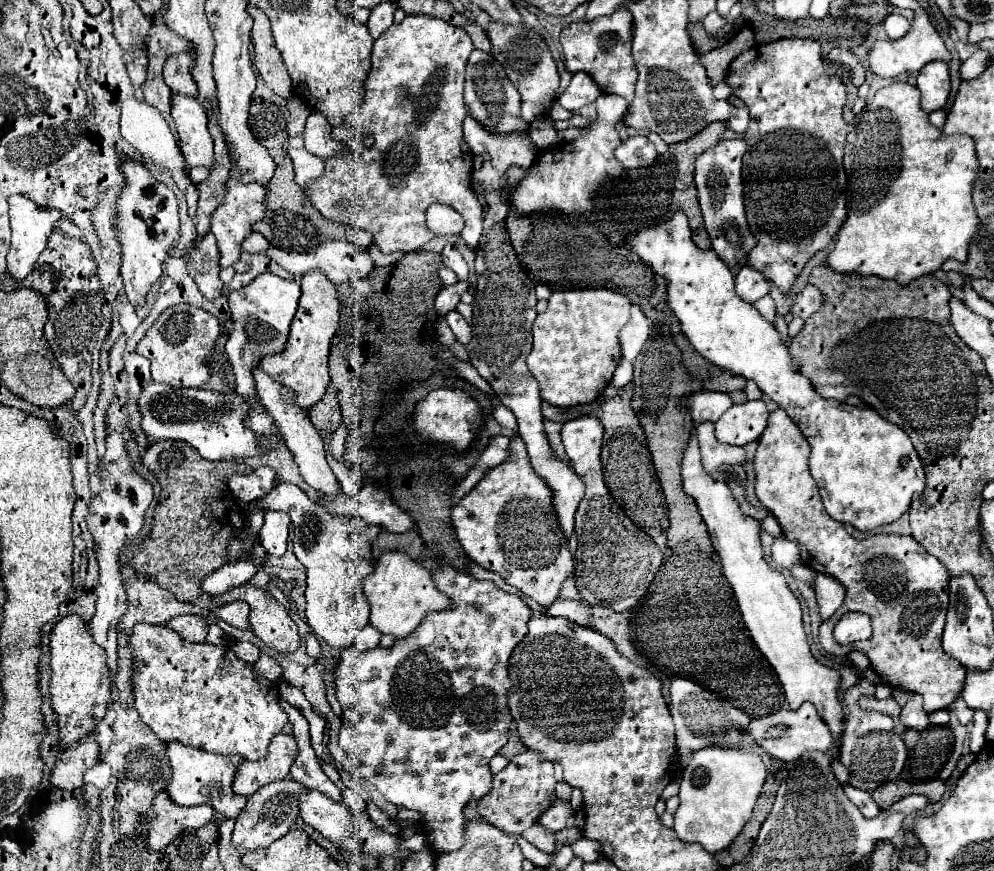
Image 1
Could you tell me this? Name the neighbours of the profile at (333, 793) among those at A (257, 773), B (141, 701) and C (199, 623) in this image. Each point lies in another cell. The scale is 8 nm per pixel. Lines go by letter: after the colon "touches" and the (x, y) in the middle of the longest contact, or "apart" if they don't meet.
A: touches (296, 754)
B: touches (283, 710)
C: apart

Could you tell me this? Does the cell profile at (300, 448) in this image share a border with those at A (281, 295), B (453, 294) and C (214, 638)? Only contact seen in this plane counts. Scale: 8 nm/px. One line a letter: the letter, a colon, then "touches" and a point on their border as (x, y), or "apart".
A: touches (264, 405)
B: apart
C: apart

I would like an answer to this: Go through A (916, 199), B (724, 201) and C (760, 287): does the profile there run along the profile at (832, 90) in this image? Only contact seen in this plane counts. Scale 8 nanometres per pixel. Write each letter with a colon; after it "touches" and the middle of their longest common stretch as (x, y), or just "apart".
A: touches (846, 184)
B: touches (744, 203)
C: touches (759, 271)

